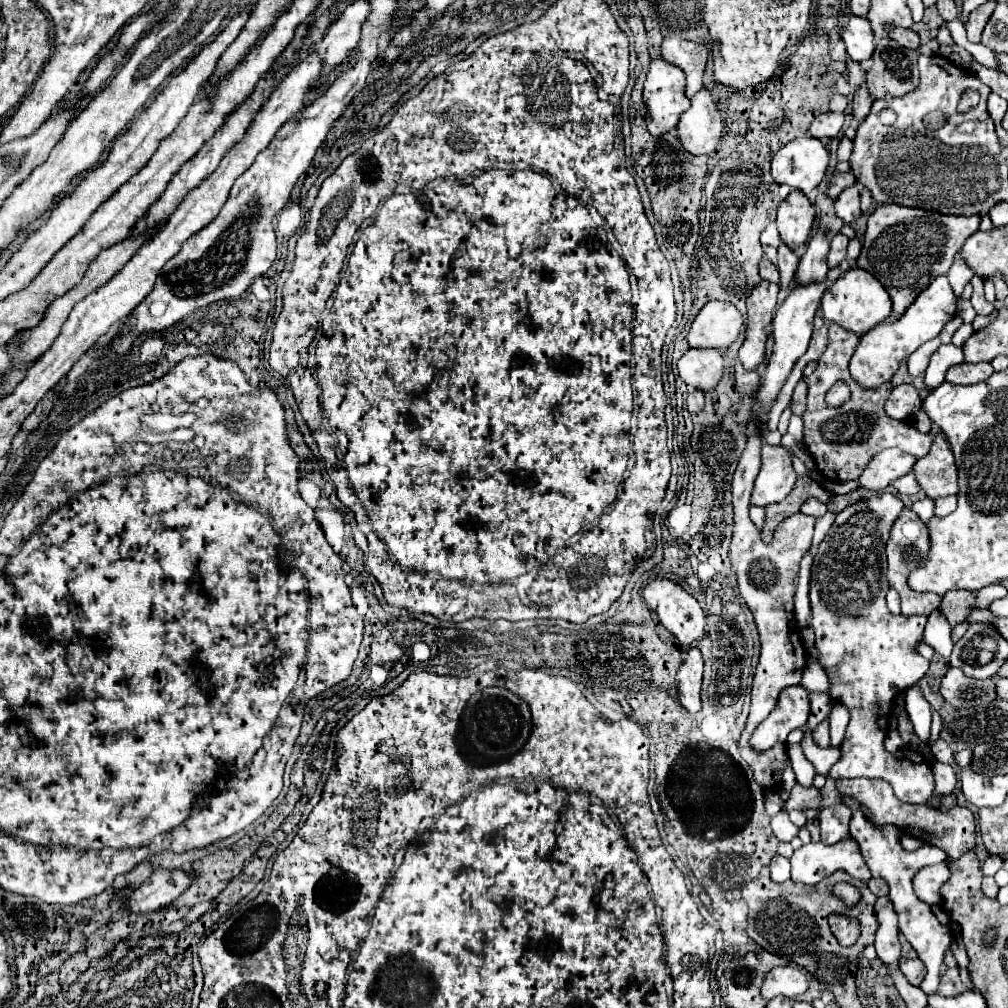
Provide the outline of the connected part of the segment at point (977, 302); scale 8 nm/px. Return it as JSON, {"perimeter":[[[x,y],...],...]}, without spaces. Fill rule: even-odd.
{"perimeter":[[[975,275],[970,283],[973,287],[972,298],[970,298],[970,302],[972,302],[972,306],[974,306],[974,310],[978,312],[978,314],[982,314],[982,316],[988,316],[988,314],[992,314],[994,312],[994,304],[990,304],[990,302],[986,302],[986,298],[984,298],[984,279]]]}

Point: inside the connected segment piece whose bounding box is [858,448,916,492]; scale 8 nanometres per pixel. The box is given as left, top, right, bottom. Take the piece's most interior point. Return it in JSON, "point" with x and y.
{"point":[891,464]}

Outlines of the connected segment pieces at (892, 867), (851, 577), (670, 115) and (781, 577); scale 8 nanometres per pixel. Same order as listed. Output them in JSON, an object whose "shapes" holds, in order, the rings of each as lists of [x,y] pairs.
{"shapes":[[[[844,798],[850,806],[852,806],[852,820],[850,820],[850,834],[858,840],[860,844],[860,850],[862,850],[862,856],[864,856],[864,862],[866,866],[870,868],[872,876],[880,876],[888,882],[890,886],[890,900],[894,904],[894,912],[898,914],[898,928],[900,932],[906,936],[906,940],[912,944],[912,948],[918,952],[920,960],[924,962],[928,974],[924,976],[920,988],[926,992],[926,994],[932,994],[936,988],[938,988],[938,982],[940,982],[940,966],[942,966],[942,958],[944,958],[944,952],[948,950],[952,938],[954,938],[954,932],[952,928],[948,928],[950,920],[948,918],[938,918],[934,912],[932,912],[932,906],[918,900],[914,890],[912,890],[912,878],[914,874],[924,868],[924,866],[930,866],[930,864],[938,864],[938,862],[944,862],[948,856],[946,852],[937,848],[936,846],[923,844],[922,847],[914,852],[904,850],[900,846],[900,830],[892,830],[892,828],[876,828],[862,812],[860,808],[856,808],[858,804],[852,800],[852,798]]],[[[882,492],[838,512],[814,556],[810,604],[820,664],[832,682],[830,696],[850,710],[842,758],[832,766],[830,776],[834,780],[854,776],[884,778],[902,802],[924,804],[934,790],[930,764],[908,746],[891,754],[884,750],[894,697],[916,684],[928,670],[928,660],[914,650],[922,640],[926,616],[894,616],[886,608],[888,580],[884,548],[902,508],[904,504],[896,494]]],[[[662,58],[650,62],[648,76],[644,82],[644,104],[646,104],[646,126],[654,138],[660,138],[672,128],[676,128],[680,114],[688,110],[690,100],[684,96],[684,88],[686,88],[686,76],[682,74],[682,70],[678,70],[678,66],[662,62]]],[[[752,428],[748,436],[748,444],[740,456],[738,468],[734,472],[732,480],[732,504],[734,504],[734,538],[730,544],[730,562],[734,566],[734,572],[738,576],[740,584],[740,596],[750,606],[754,620],[758,624],[762,652],[758,670],[754,676],[752,686],[752,708],[748,722],[762,722],[778,704],[778,696],[788,686],[798,686],[802,680],[802,672],[806,668],[806,650],[800,638],[800,630],[794,620],[794,590],[796,590],[796,576],[798,576],[798,564],[802,556],[808,552],[814,532],[814,516],[806,516],[802,512],[786,518],[782,526],[776,530],[774,540],[770,544],[764,544],[760,538],[760,532],[748,518],[748,506],[750,506],[750,494],[754,480],[760,472],[760,450],[762,450],[762,432]]]]}

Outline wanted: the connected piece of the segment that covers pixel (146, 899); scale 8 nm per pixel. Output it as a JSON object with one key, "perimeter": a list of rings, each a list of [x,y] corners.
{"perimeter":[[[158,868],[154,874],[130,896],[126,902],[132,912],[152,912],[172,904],[188,886],[192,884],[192,874],[184,868]]]}

